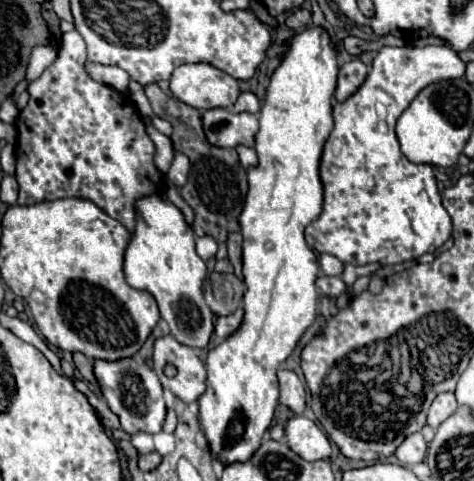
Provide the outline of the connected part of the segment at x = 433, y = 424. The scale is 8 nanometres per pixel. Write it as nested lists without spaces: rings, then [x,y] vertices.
[[[439,393],[433,401],[433,405],[429,407],[429,417],[427,417],[427,425],[431,429],[437,429],[451,413],[455,413],[457,409],[457,401],[453,393]]]

